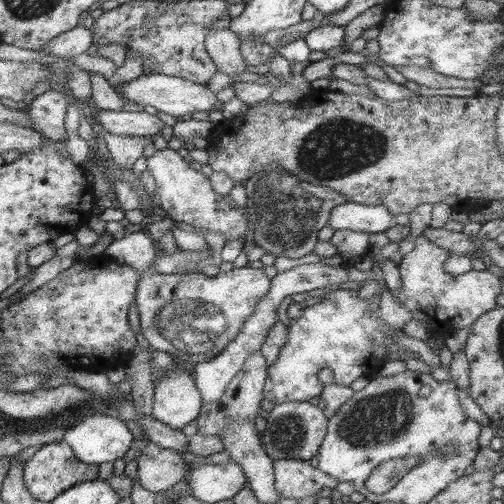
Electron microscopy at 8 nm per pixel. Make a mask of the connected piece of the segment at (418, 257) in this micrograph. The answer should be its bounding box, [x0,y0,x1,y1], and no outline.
[393,232,501,338]

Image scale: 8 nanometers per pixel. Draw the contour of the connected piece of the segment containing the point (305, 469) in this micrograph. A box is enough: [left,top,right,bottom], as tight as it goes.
[273,460,337,498]

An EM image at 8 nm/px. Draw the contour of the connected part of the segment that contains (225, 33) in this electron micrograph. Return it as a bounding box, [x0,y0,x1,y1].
[205,28,247,74]

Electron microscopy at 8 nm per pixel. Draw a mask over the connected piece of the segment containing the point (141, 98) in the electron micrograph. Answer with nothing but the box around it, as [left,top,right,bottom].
[121,74,223,118]

